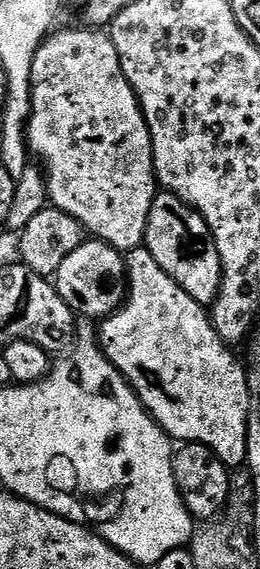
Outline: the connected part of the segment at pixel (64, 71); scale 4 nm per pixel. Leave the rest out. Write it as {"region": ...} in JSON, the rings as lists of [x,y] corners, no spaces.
{"region":[[[80,27],[81,29],[61,29],[50,32],[49,36],[41,42],[39,51],[35,55],[35,63],[31,67],[31,105],[33,113],[27,122],[27,149],[39,159],[44,174],[48,180],[48,200],[56,208],[62,209],[67,215],[75,218],[96,240],[105,241],[110,247],[120,251],[136,249],[144,242],[147,231],[147,219],[153,206],[153,199],[159,192],[157,172],[153,169],[153,140],[137,102],[135,91],[123,75],[123,67],[119,55],[115,51],[115,43],[108,32],[97,27]]]}

